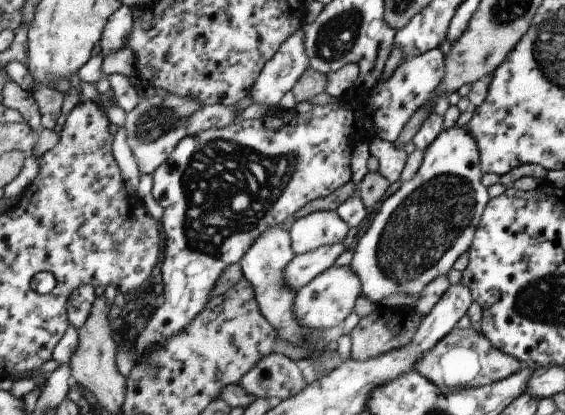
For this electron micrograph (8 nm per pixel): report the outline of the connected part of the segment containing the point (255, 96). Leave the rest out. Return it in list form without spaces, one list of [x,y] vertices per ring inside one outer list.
[[[305,24],[303,29],[291,35],[276,57],[264,67],[250,93],[254,103],[267,105],[269,109],[277,107],[279,101],[297,85],[305,71],[312,67],[308,48],[305,47],[306,28]]]

